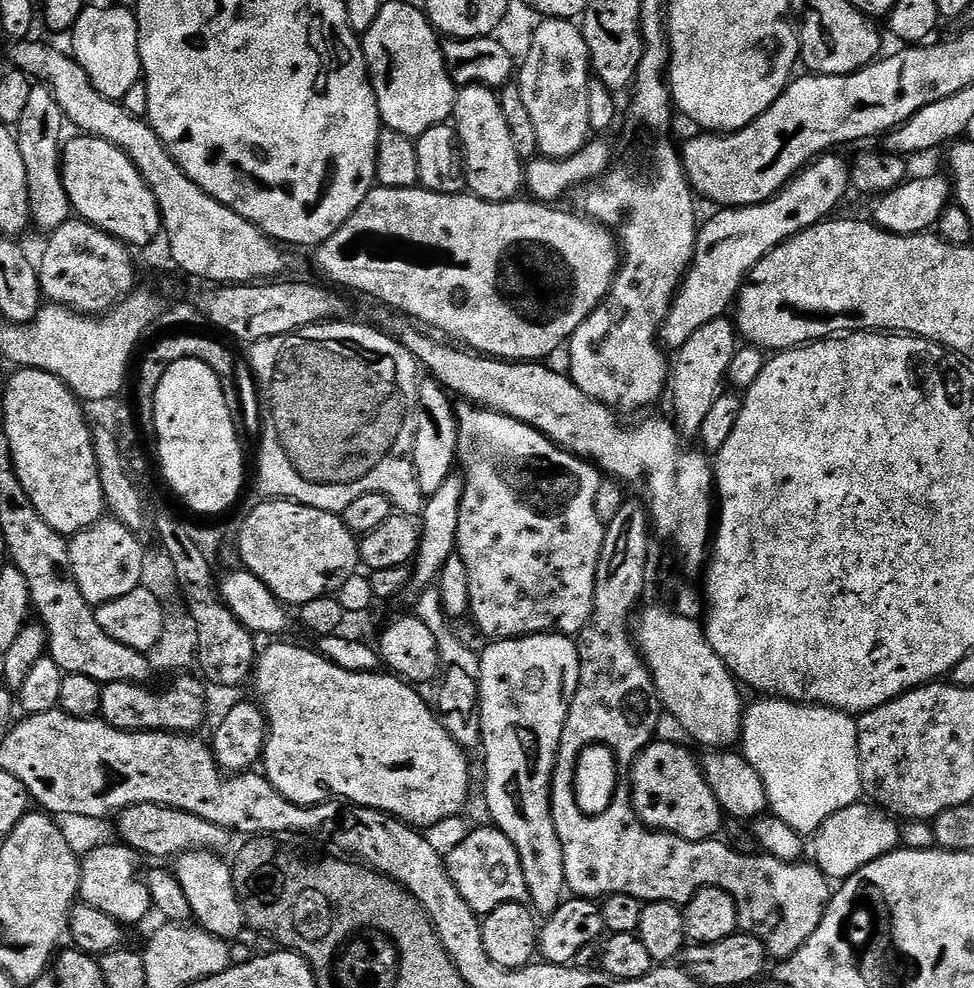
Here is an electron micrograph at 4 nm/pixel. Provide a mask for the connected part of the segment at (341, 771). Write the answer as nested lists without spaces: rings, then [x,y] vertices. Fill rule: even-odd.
[[[272,642],[268,649],[261,651],[256,657],[254,669],[254,685],[256,684],[255,699],[259,701],[264,710],[264,716],[268,720],[268,741],[264,744],[264,755],[262,757],[262,772],[278,790],[278,794],[285,796],[290,802],[303,804],[305,806],[315,806],[321,803],[320,784],[328,792],[333,792],[333,797],[347,802],[352,806],[361,808],[373,808],[379,812],[384,812],[388,816],[395,816],[398,820],[403,820],[405,824],[411,824],[417,830],[428,830],[431,824],[436,824],[439,820],[448,820],[451,816],[456,816],[466,808],[466,801],[469,799],[468,792],[468,760],[465,749],[461,748],[450,734],[440,725],[440,720],[436,717],[435,711],[419,696],[417,689],[409,684],[407,680],[402,680],[398,676],[385,674],[383,671],[375,672],[351,672],[342,670],[334,666],[319,652],[311,647],[299,648],[296,644],[280,644],[284,642]]]

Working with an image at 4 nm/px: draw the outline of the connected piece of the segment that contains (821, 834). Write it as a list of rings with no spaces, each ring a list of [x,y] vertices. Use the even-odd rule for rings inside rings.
[[[857,802],[830,814],[826,822],[810,840],[810,856],[817,868],[823,870],[832,882],[843,882],[853,876],[862,866],[897,851],[901,847],[901,825],[889,816],[883,808],[871,802]]]

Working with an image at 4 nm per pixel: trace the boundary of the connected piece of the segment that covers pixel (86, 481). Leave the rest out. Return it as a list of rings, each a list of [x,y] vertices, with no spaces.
[[[21,368],[13,373],[4,388],[2,431],[8,439],[18,482],[22,482],[22,490],[30,494],[34,510],[38,510],[38,514],[42,514],[42,518],[46,518],[46,522],[50,522],[54,530],[58,530],[65,538],[71,538],[77,532],[98,523],[106,512],[102,482],[98,478],[92,428],[84,417],[85,405],[76,399],[74,393],[61,380],[54,378],[54,374],[37,368]]]

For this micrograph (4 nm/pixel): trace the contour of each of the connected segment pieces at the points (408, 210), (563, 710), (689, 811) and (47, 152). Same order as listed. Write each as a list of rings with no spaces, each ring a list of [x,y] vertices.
[[[381,188],[372,189],[372,193],[354,210],[351,218],[343,224],[324,244],[315,249],[316,268],[329,276],[333,285],[341,289],[353,288],[356,292],[365,292],[376,300],[385,300],[392,310],[399,310],[403,315],[483,354],[489,358],[499,358],[509,362],[540,362],[551,352],[556,352],[567,345],[568,340],[582,326],[582,322],[600,305],[600,301],[610,290],[616,270],[620,267],[622,253],[618,241],[602,224],[595,223],[583,215],[571,216],[568,212],[559,212],[559,207],[549,206],[531,199],[517,198],[501,204],[486,202],[471,194],[438,194],[429,188]]]
[[[539,632],[533,636],[516,636],[512,640],[498,640],[487,645],[485,652],[479,653],[480,657],[480,742],[484,752],[484,789],[482,795],[488,803],[488,815],[491,823],[499,828],[510,842],[514,842],[514,850],[518,850],[518,858],[522,862],[522,874],[526,874],[526,890],[531,907],[541,917],[546,918],[558,910],[562,903],[562,895],[566,888],[566,866],[564,865],[564,847],[558,842],[558,830],[554,830],[552,817],[552,775],[556,769],[556,755],[562,742],[562,730],[566,726],[568,708],[572,704],[574,694],[580,688],[580,655],[576,649],[576,640],[570,636],[561,636],[558,632]]]
[[[653,742],[641,752],[632,765],[632,807],[648,828],[672,832],[684,840],[711,840],[721,835],[720,803],[706,782],[701,761],[680,744]]]
[[[37,83],[30,90],[30,98],[23,110],[22,118],[18,118],[14,125],[14,131],[18,150],[22,154],[22,163],[26,166],[26,186],[30,194],[32,224],[40,227],[44,234],[56,232],[58,226],[62,226],[74,216],[72,203],[66,194],[62,171],[64,128],[66,129],[66,121],[62,106],[58,106],[54,94],[48,87]]]

